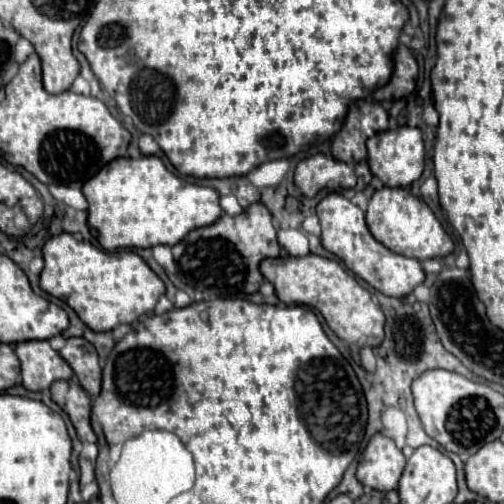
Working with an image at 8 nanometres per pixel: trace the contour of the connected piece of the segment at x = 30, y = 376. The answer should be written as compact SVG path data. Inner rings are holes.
M49 341L17 343L15 353L21 361L23 387L29 391L45 391L53 381L71 379L73 375L69 363L49 345Z

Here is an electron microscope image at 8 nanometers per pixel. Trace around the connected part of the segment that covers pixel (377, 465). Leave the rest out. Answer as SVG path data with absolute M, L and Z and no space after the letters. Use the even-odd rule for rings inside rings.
M377 433L371 437L367 449L363 451L357 467L357 479L361 485L391 491L397 489L399 477L405 467L405 455L397 449L395 441Z

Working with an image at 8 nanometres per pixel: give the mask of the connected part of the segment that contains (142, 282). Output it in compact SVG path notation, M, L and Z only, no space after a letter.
M69 233L51 237L43 245L45 267L39 285L45 293L63 299L81 321L101 333L121 323L133 323L155 309L157 299L165 293L163 281L133 251L103 251L91 243L77 241Z

